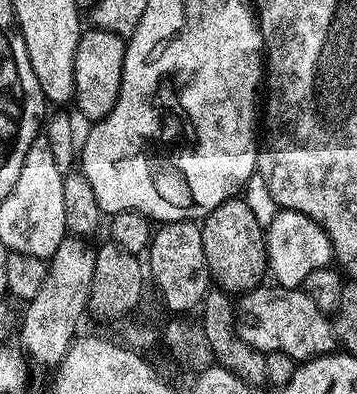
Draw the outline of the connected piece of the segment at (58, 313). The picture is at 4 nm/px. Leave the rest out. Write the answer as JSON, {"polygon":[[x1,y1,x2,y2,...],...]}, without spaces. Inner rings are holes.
{"polygon":[[68,235,57,247,57,251,49,259,49,276,45,287,37,291,37,295,30,302,27,314,23,317,23,345,27,348,26,356,36,361,45,368,54,370,65,359,65,355,71,349,72,341,76,340,79,329,79,320,83,317,83,312,88,312,91,299,91,288,93,287,93,267,95,266,94,248,90,248,88,242,82,237]]}

